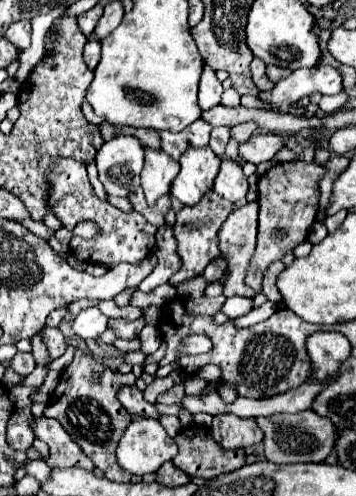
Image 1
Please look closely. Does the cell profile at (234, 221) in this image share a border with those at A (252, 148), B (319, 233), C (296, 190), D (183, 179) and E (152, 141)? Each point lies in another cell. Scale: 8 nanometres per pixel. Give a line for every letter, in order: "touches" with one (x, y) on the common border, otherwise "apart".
A: apart
B: apart
C: touches (253, 251)
D: apart
E: apart

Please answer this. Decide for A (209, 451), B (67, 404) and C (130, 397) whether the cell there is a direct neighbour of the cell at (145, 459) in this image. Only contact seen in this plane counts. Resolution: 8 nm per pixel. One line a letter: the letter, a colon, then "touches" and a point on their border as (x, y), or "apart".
A: touches (177, 449)
B: touches (116, 448)
C: touches (146, 417)

